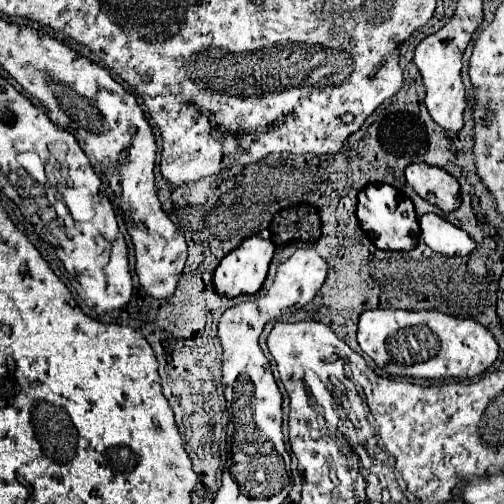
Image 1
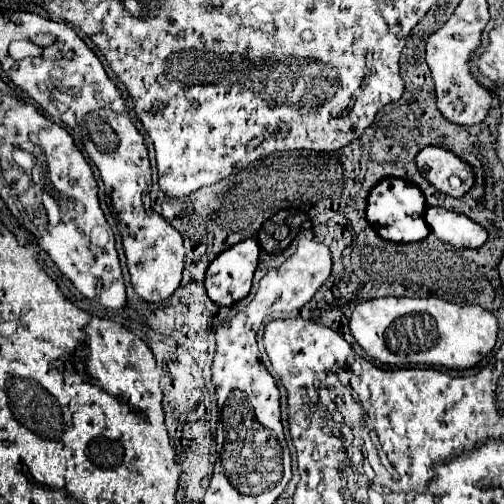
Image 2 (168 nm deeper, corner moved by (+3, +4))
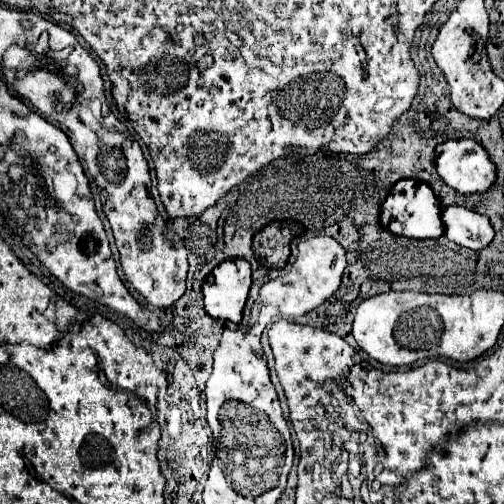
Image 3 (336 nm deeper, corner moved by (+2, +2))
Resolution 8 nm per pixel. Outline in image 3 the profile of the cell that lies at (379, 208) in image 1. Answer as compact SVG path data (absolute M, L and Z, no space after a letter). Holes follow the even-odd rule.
M398 180L388 198L384 200L380 208L380 224L392 232L394 236L406 236L406 238L438 238L444 234L444 226L440 226L440 200L432 194L430 186L418 180Z

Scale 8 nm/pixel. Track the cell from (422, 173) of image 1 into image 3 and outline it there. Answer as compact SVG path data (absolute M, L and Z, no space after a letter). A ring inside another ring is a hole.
M448 140L436 146L436 172L460 194L484 192L494 182L494 166L478 142Z

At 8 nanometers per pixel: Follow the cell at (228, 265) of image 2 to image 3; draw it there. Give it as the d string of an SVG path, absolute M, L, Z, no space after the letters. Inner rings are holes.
M228 258L218 264L204 282L204 308L212 318L240 322L248 298L252 270L244 258Z

